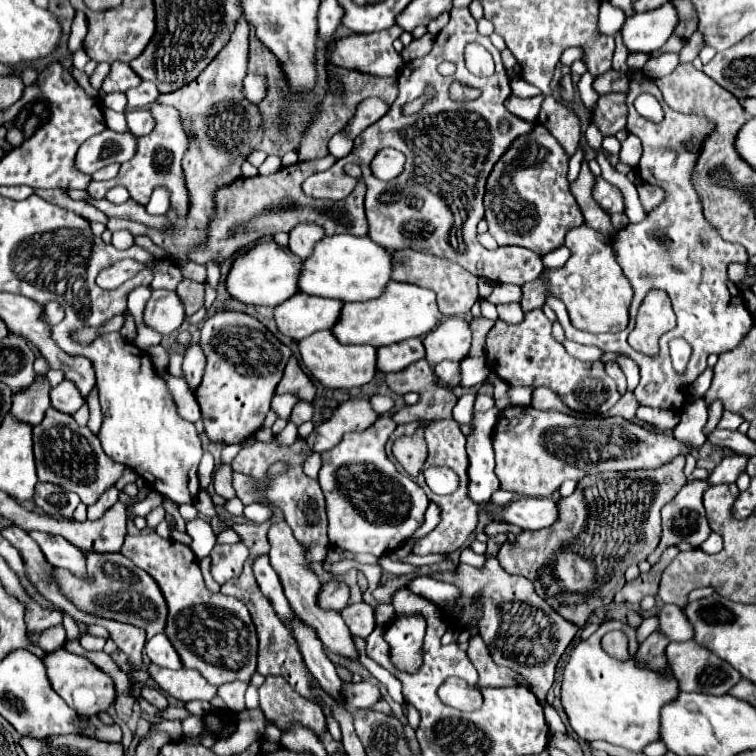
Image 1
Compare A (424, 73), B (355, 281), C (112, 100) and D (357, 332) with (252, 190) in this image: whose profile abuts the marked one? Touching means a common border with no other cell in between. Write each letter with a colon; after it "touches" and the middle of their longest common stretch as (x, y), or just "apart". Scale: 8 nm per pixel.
A: touches (322, 198)
B: touches (346, 233)
C: apart
D: apart

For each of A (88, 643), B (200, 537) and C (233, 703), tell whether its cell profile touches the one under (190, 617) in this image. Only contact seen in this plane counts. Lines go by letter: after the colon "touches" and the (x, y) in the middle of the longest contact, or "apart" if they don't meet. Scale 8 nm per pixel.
A: apart
B: touches (193, 552)
C: touches (233, 681)

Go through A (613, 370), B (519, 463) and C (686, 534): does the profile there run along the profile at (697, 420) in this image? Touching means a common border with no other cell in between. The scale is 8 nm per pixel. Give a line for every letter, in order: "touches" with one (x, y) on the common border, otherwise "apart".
A: apart
B: touches (681, 441)
C: apart

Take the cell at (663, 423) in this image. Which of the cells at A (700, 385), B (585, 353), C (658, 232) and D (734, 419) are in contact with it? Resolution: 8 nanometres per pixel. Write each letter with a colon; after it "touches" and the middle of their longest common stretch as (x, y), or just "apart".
A: apart
B: apart
C: touches (659, 408)
D: apart

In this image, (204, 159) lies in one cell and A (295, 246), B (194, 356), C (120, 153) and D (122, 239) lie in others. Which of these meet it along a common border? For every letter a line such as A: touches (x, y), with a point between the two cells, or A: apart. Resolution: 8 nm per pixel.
A: apart
B: apart
C: apart
D: touches (126, 229)

